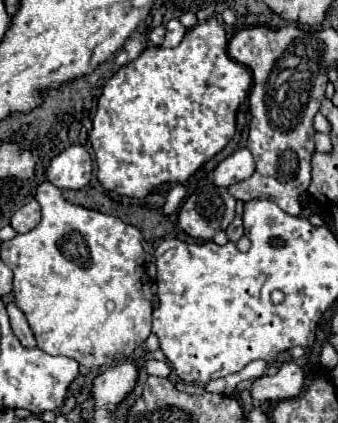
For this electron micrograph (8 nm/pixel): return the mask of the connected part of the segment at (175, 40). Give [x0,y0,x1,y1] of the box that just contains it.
[163,20,185,48]

